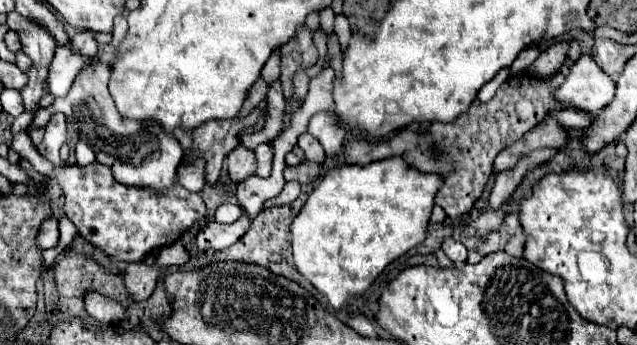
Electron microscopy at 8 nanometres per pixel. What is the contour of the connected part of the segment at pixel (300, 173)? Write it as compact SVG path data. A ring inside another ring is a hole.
M303 160L301 164L297 166L287 166L285 168L285 180L291 182L291 180L297 180L301 184L309 184L313 182L319 174L321 174L321 164L315 164L315 162L309 162L309 160Z

